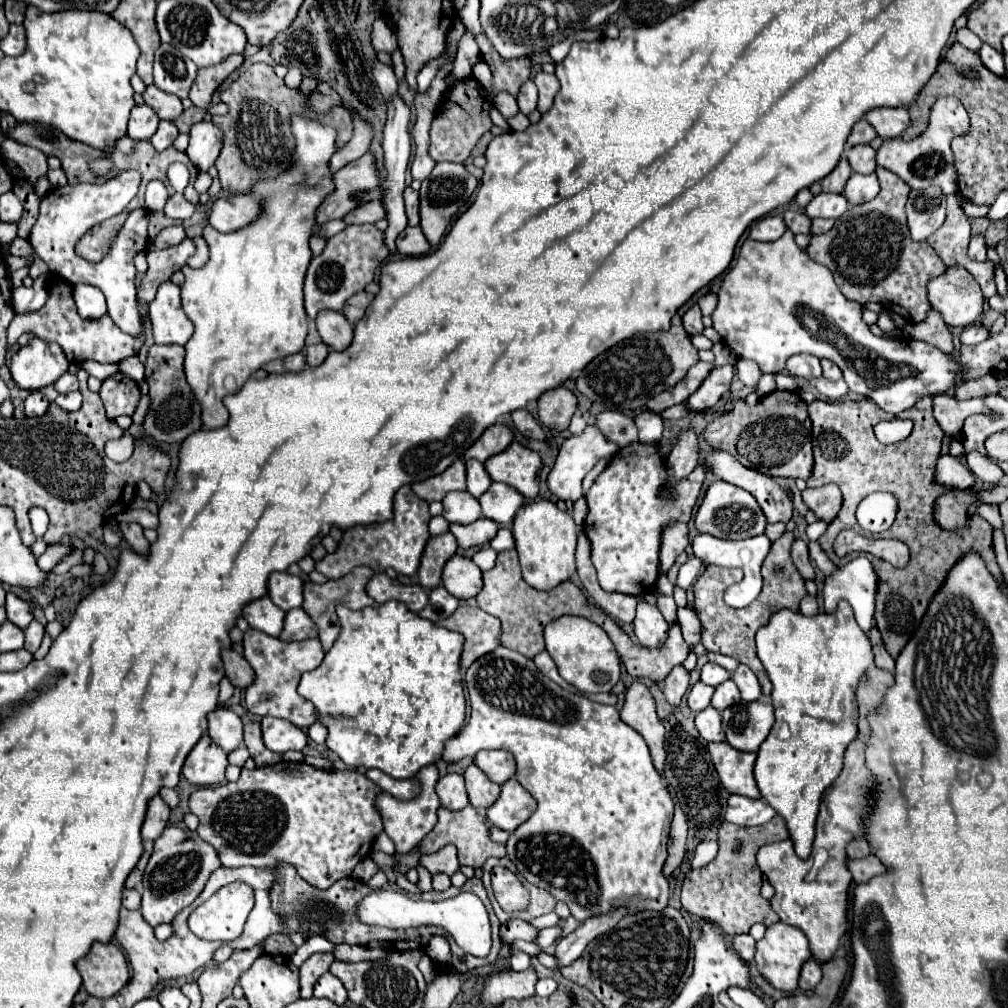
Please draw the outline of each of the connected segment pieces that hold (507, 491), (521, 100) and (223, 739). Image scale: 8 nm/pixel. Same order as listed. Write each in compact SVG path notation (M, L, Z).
M492 482L492 486L488 488L488 492L484 492L478 498L480 506L482 506L482 514L494 522L498 522L500 526L510 526L514 514L520 510L520 506L524 504L524 496L520 496L514 488L510 488L508 484L502 482Z
M532 80L522 84L516 100L518 100L518 106L520 106L522 114L528 116L530 112L534 112L536 110L536 102L538 102L538 88L536 88L536 84Z
M216 708L210 712L210 738L224 748L226 752L236 750L242 744L242 720L232 712L224 708Z

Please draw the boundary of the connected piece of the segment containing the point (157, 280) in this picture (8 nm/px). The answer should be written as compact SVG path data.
M190 238L182 240L178 246L148 252L148 270L142 282L138 284L138 294L136 294L138 314L142 322L144 318L148 318L148 304L154 300L158 286L166 282L174 272L178 272L192 254L194 254L194 242Z

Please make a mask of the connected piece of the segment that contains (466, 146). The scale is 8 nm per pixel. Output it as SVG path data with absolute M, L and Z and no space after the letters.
M466 78L466 80L458 80L446 98L448 102L442 102L440 108L442 112L438 112L436 118L432 120L430 156L436 162L464 164L470 158L470 152L480 140L480 136L492 128L492 120L488 116L488 110L492 108L492 94L478 80Z

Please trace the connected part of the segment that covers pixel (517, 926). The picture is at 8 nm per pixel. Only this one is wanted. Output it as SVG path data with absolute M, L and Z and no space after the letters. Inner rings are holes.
M510 920L506 926L500 928L500 936L506 944L512 944L514 940L534 942L538 938L538 928L534 928L532 924L524 920Z

